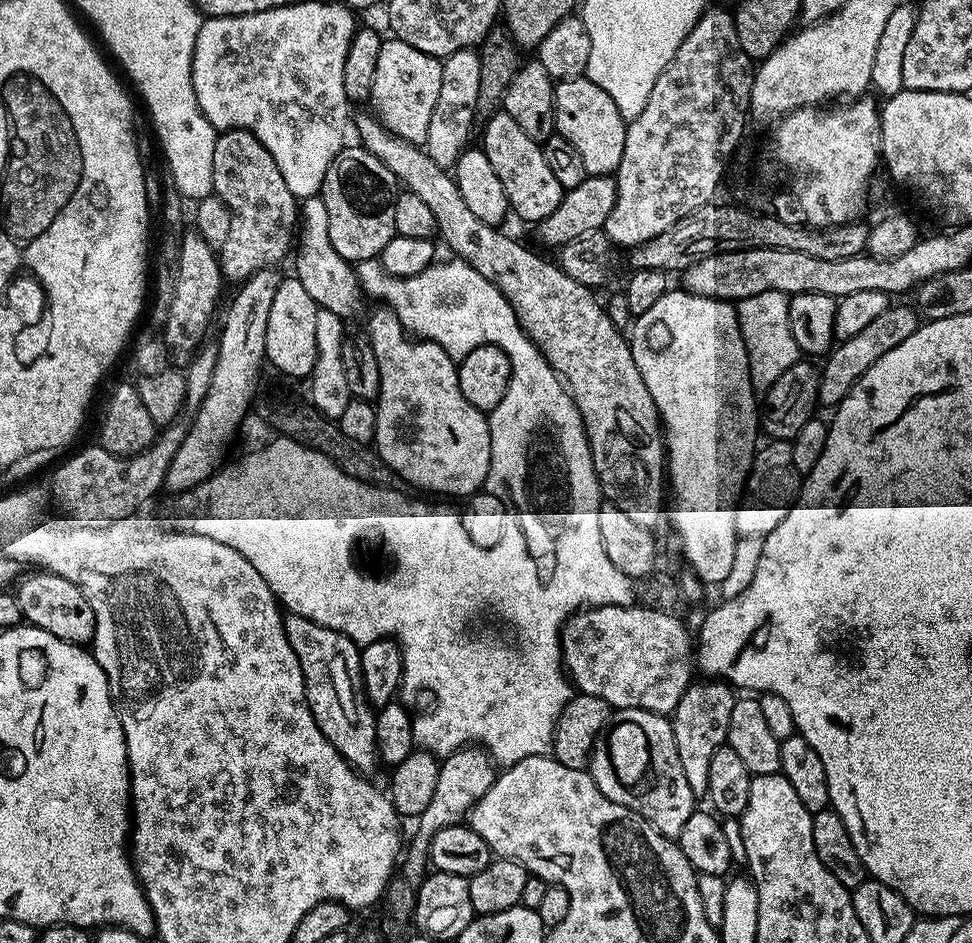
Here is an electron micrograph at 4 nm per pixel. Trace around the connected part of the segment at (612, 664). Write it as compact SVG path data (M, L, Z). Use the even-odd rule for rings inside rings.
M607 604L601 608L585 608L569 618L568 623L562 629L562 655L564 657L564 667L570 677L577 693L585 692L594 698L602 698L613 709L637 708L638 710L650 710L661 714L671 714L676 711L678 702L682 694L687 690L689 684L693 683L692 668L694 672L694 636L688 633L688 628L679 620L672 616L671 611L659 608L646 608L643 606L629 606L627 604Z

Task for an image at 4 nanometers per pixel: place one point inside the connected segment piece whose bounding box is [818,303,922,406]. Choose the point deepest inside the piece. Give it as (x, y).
(850, 358)

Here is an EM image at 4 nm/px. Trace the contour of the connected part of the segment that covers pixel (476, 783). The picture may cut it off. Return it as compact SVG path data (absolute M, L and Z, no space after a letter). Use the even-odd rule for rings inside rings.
M480 746L459 748L458 751L452 752L440 760L434 798L430 798L430 806L426 806L426 810L422 810L422 814L418 818L420 833L413 838L409 848L407 845L406 855L402 860L402 868L404 864L404 872L413 882L419 881L429 871L432 836L438 834L438 830L442 830L446 826L461 823L482 798L482 794L486 794L486 790L490 790L490 786L495 782L497 775L497 765L487 751Z

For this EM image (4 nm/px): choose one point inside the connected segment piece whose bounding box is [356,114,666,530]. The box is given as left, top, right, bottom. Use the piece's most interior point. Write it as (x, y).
(571, 329)

